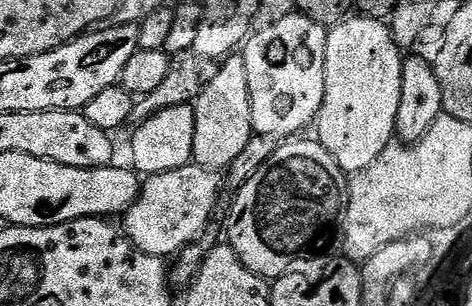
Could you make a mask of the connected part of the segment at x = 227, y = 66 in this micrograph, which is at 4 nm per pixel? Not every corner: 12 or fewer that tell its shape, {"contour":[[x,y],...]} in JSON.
{"contour":[[232,53],[196,97],[192,160],[226,169],[253,134]]}

